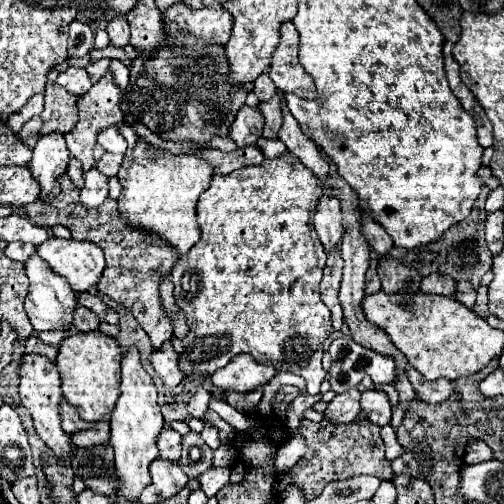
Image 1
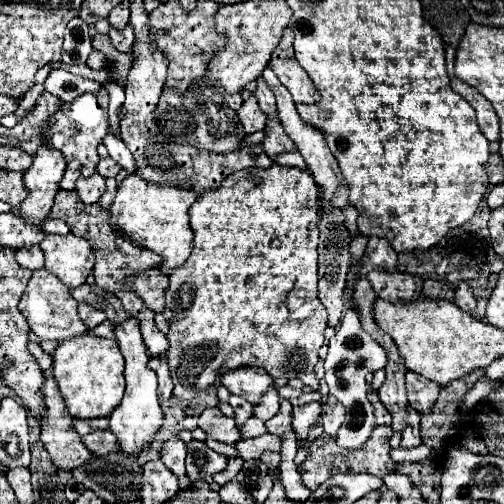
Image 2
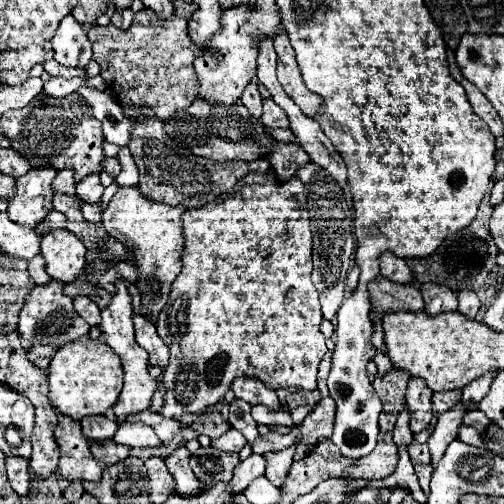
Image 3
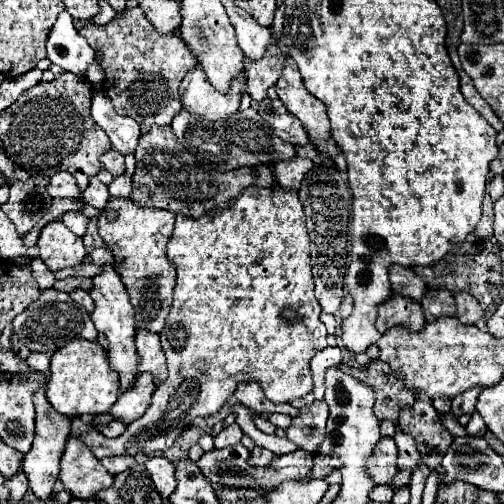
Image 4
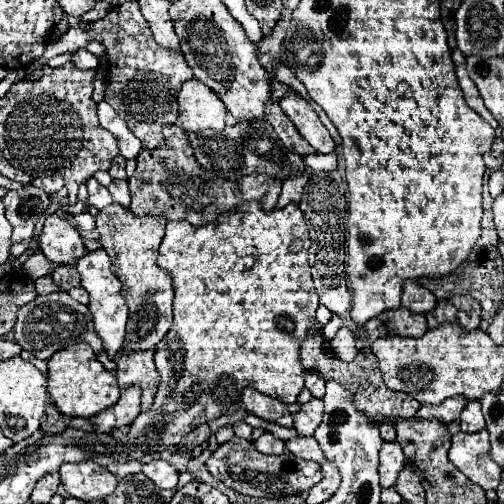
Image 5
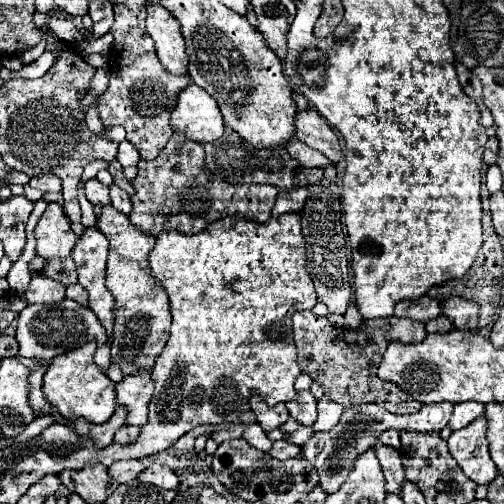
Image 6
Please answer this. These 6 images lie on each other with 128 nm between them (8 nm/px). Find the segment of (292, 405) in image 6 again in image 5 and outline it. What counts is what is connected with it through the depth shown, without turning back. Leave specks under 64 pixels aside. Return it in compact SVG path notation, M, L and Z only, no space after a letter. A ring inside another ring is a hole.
M312 398L310 402L300 406L300 412L294 414L294 430L298 436L312 436L318 424L322 422L324 414L324 404L318 398Z

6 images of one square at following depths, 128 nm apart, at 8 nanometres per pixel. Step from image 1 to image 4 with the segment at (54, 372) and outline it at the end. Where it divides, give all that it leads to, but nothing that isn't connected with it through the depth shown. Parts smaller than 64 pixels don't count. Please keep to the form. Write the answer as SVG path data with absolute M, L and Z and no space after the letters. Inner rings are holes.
M72 436L62 456L60 480L76 498L92 498L98 490L112 486L114 476L78 436Z

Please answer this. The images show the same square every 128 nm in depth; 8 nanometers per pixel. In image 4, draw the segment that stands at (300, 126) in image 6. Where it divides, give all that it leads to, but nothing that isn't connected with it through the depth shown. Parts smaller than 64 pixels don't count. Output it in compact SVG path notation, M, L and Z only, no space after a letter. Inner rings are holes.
M288 56L282 76L276 82L276 92L282 104L302 122L312 140L330 138L330 120L326 116L326 106L306 92L296 62Z

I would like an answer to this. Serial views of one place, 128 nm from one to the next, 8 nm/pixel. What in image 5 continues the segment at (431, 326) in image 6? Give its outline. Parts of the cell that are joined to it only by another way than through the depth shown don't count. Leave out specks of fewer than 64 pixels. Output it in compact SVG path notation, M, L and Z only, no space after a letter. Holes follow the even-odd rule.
M440 300L430 312L426 312L426 320L428 320L428 328L434 328L436 324L442 322L456 322L456 308L450 300Z

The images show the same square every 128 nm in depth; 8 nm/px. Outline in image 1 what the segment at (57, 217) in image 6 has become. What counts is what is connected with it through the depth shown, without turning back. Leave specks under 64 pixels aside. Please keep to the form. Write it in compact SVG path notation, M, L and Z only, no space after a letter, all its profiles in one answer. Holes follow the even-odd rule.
M48 238L44 244L38 246L38 256L44 258L52 270L68 280L72 290L76 294L90 290L100 282L100 276L104 272L104 252L92 244L92 242L76 242L76 240L60 240L60 238Z

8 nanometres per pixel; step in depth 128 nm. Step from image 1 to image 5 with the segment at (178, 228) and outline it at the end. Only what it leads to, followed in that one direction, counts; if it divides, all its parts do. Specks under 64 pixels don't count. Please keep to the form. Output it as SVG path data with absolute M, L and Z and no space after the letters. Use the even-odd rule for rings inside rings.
M110 204L96 216L96 230L100 242L112 260L112 272L122 282L122 296L130 308L130 318L126 326L126 340L122 352L148 350L158 346L172 324L172 276L156 264L158 248L164 238L166 218L162 216L134 216L128 208L120 204Z

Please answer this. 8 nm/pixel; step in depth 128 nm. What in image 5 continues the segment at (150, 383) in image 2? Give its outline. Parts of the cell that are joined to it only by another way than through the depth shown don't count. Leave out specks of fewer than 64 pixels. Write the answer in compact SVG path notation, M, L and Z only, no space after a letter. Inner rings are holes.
M96 250L96 252L88 252L86 256L82 256L78 260L78 272L82 276L82 288L90 294L90 312L94 314L94 324L96 330L100 334L100 338L104 340L104 348L108 350L110 360L116 358L116 354L120 352L120 346L124 342L124 334L126 334L126 322L128 322L128 306L126 300L120 296L120 280L112 274L110 270L110 258L104 250Z

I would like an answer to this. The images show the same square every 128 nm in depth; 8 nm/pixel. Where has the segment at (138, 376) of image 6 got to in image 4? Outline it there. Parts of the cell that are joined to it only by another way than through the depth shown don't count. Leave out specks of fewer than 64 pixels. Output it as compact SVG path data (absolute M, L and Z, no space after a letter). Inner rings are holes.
M138 330L136 334L136 350L140 354L140 370L154 374L154 384L158 386L168 376L166 356L160 346L160 336L154 332Z

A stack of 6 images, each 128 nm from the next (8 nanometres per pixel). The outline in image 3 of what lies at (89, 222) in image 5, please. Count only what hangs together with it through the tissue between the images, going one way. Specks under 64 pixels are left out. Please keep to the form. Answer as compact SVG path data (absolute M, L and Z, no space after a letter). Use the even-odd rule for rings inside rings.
M52 210L52 212L50 212L46 218L44 218L44 222L42 222L42 226L44 226L42 234L50 232L50 230L56 230L56 228L66 228L66 224L68 224L66 216L64 216L62 212L56 212L56 210Z

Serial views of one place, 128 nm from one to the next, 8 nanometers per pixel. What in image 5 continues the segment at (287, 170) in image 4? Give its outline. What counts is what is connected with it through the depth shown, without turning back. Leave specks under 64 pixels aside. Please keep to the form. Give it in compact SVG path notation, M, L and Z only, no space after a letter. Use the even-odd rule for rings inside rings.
M298 174L294 178L288 178L282 182L282 194L280 194L280 200L278 200L278 208L282 204L290 204L290 202L300 202L300 196L302 196L302 190L304 190L304 184L308 182L308 174Z

